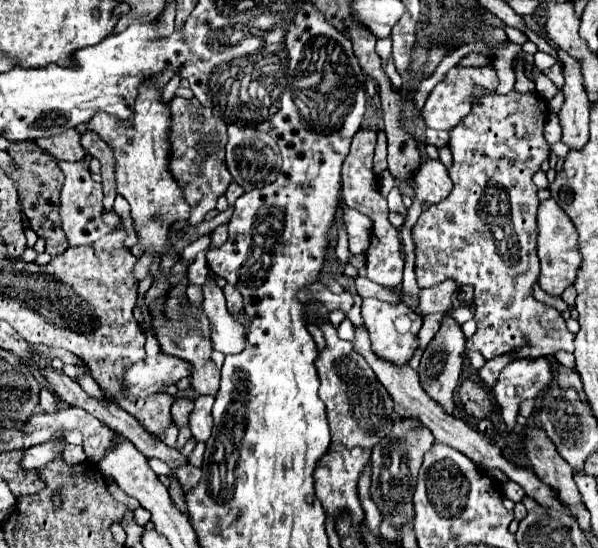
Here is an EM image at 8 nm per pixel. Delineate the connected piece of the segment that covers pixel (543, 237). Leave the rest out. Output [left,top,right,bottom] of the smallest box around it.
[538,199,580,295]

